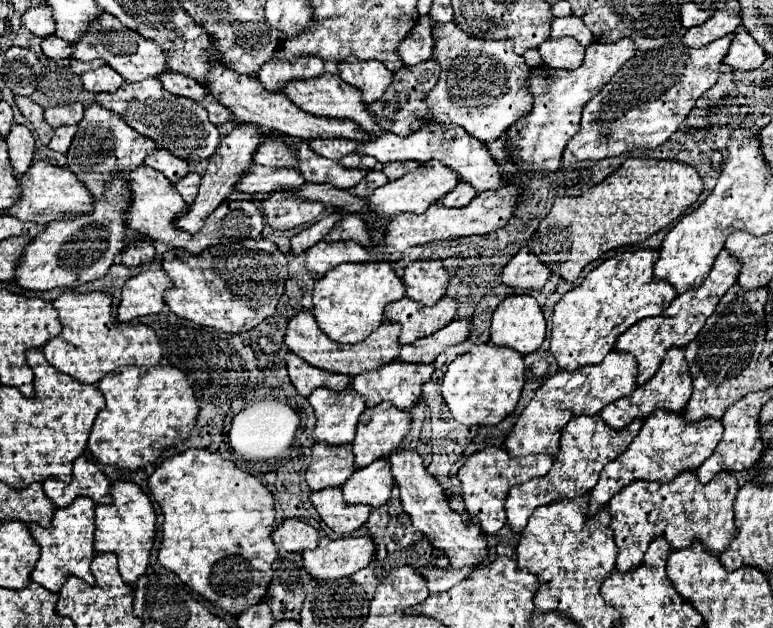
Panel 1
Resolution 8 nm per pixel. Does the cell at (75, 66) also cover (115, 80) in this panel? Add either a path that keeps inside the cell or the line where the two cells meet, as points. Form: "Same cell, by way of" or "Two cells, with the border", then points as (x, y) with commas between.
Two cells, with the border (80, 75), (84, 74), (85, 72), (88, 72), (89, 70), (99, 68), (99, 66), (103, 66), (103, 64), (106, 63)

